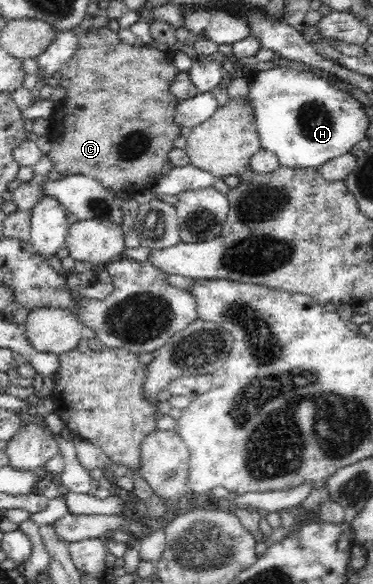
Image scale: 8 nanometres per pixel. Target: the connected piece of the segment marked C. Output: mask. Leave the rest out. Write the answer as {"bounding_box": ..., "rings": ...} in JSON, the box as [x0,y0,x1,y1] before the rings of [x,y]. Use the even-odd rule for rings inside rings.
{"bounding_box":[49,24,186,194],"rings":[[[97,24],[89,29],[78,28],[76,30],[78,49],[75,54],[65,63],[65,66],[59,70],[59,76],[62,76],[58,80],[58,84],[63,86],[66,90],[66,97],[56,104],[54,113],[51,116],[53,121],[53,130],[50,135],[52,142],[52,150],[49,153],[54,169],[65,177],[66,175],[88,175],[90,178],[97,180],[97,183],[103,186],[105,189],[113,194],[119,192],[128,192],[135,194],[149,190],[153,180],[161,174],[161,170],[168,161],[168,155],[174,148],[175,140],[181,135],[186,133],[181,126],[176,122],[176,110],[180,102],[178,98],[173,96],[170,86],[179,69],[175,66],[172,54],[167,50],[163,50],[159,47],[155,48],[139,48],[139,45],[131,46],[121,42],[119,35],[113,30],[109,29],[104,24]]]}

